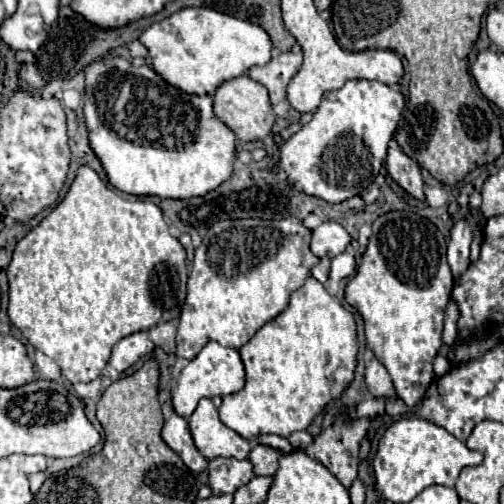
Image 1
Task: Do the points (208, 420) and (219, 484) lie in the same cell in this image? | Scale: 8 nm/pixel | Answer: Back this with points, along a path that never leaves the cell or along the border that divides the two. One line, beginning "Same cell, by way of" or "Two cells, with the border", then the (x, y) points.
Two cells, with the border (209, 461), (219, 457), (237, 458), (238, 460), (248, 459)

